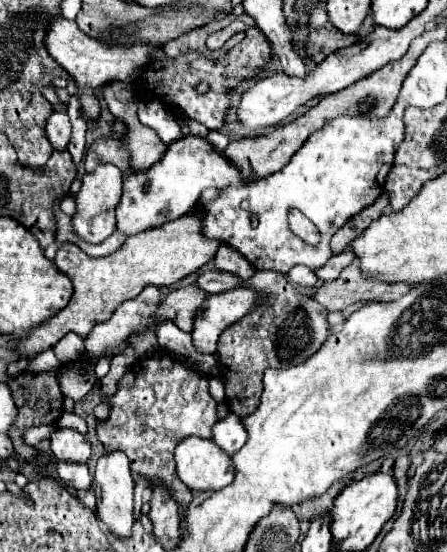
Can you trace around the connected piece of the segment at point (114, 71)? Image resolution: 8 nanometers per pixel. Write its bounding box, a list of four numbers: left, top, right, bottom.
[44,17,160,121]

